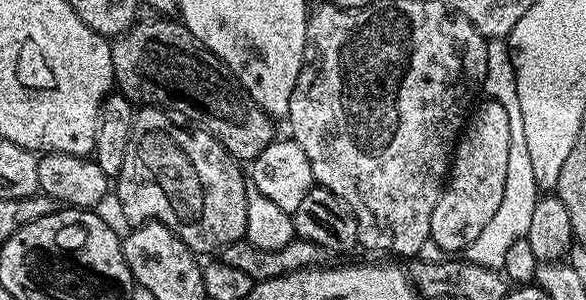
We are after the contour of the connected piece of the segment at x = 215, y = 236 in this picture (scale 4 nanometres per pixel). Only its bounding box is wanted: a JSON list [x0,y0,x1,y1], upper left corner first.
[115,105,247,253]

